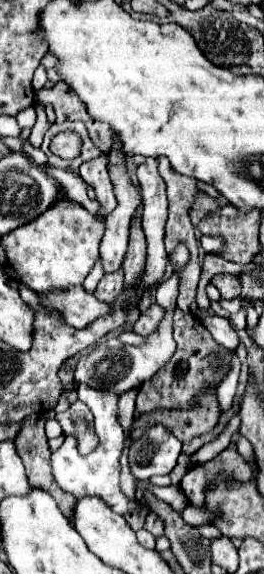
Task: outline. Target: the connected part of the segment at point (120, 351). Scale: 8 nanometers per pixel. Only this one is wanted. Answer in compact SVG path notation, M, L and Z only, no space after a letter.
M174 273L168 281L162 281L156 289L156 303L162 309L166 309L156 331L148 335L142 341L142 345L124 345L116 337L96 343L98 345L96 351L80 357L74 369L76 383L86 383L90 387L98 387L98 391L114 391L116 395L122 395L130 389L138 389L144 381L150 381L150 377L154 377L176 351L176 343L172 339L172 317L176 307L176 295L178 295L178 275Z

